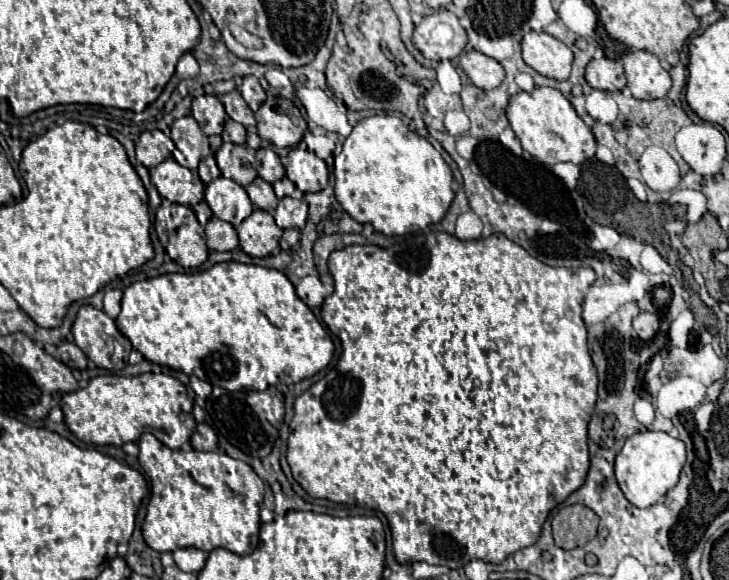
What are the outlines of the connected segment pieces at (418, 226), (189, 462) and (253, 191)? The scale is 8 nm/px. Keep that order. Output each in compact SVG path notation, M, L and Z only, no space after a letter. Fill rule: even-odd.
M395 115L361 119L335 157L335 197L355 221L371 223L383 235L405 235L439 223L451 201L451 167L435 147Z
M151 433L141 435L139 449L139 463L151 479L151 501L143 525L143 537L151 549L175 551L179 547L197 547L201 551L213 551L221 547L237 555L249 555L255 551L261 527L259 509L263 503L263 481L245 461L233 459L223 451L173 451Z
M257 177L253 183L249 183L249 185L245 187L245 191L247 191L251 203L253 203L257 209L275 211L275 207L277 207L279 201L277 201L277 195L275 195L271 183L267 183L267 181L263 181L261 177Z

